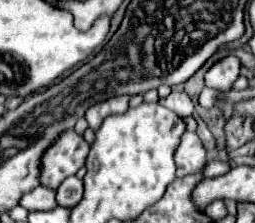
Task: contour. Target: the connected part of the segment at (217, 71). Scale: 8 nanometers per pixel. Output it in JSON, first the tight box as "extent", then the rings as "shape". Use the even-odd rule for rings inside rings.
{"extent":[205,55,239,93],"shape":[[[229,55],[221,61],[217,61],[205,75],[205,85],[215,89],[215,91],[221,91],[221,93],[229,93],[233,89],[233,83],[237,81],[239,77],[239,59]]]}

